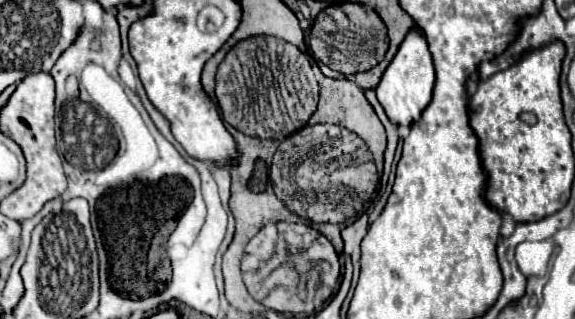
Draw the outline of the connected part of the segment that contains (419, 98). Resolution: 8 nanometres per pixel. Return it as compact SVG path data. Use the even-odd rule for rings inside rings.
M409 32L399 52L395 54L393 62L387 66L375 92L391 124L409 128L413 122L419 120L421 112L429 106L433 96L433 84L435 84L435 68L433 68L433 58L427 48L427 42L419 32Z

